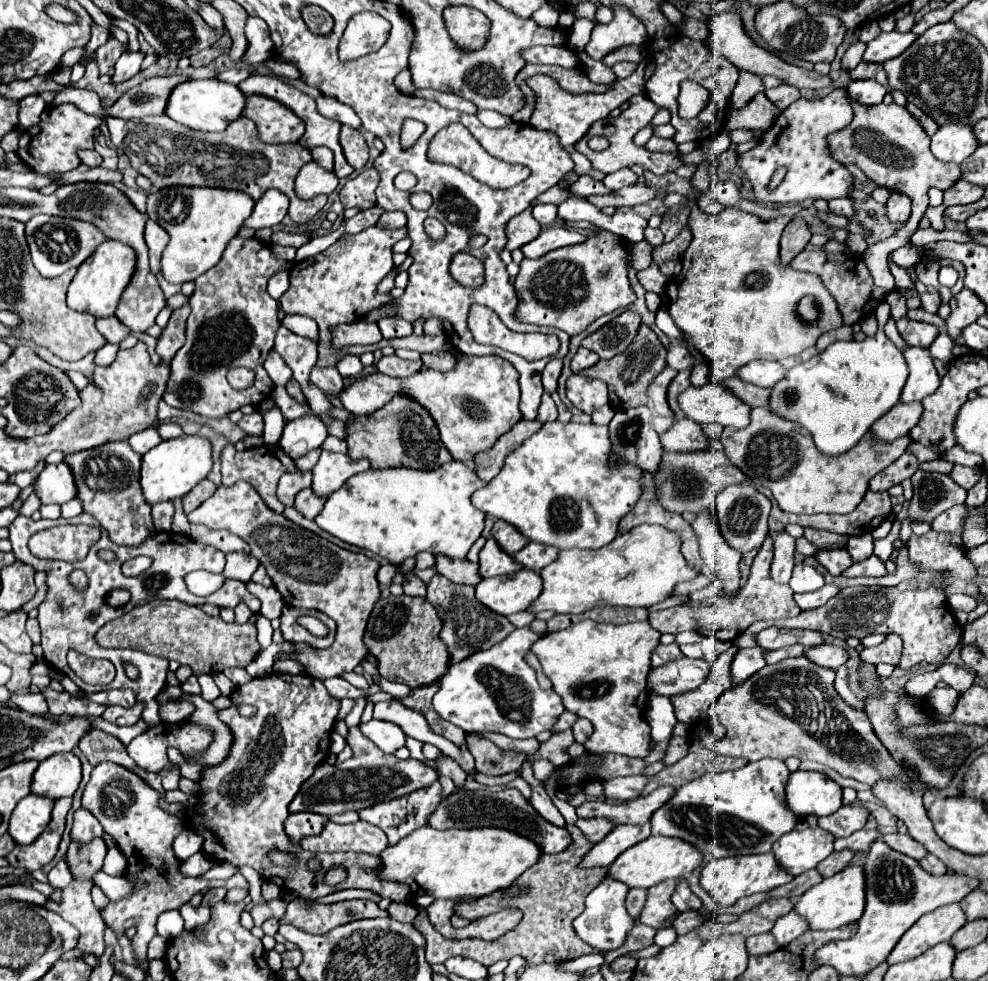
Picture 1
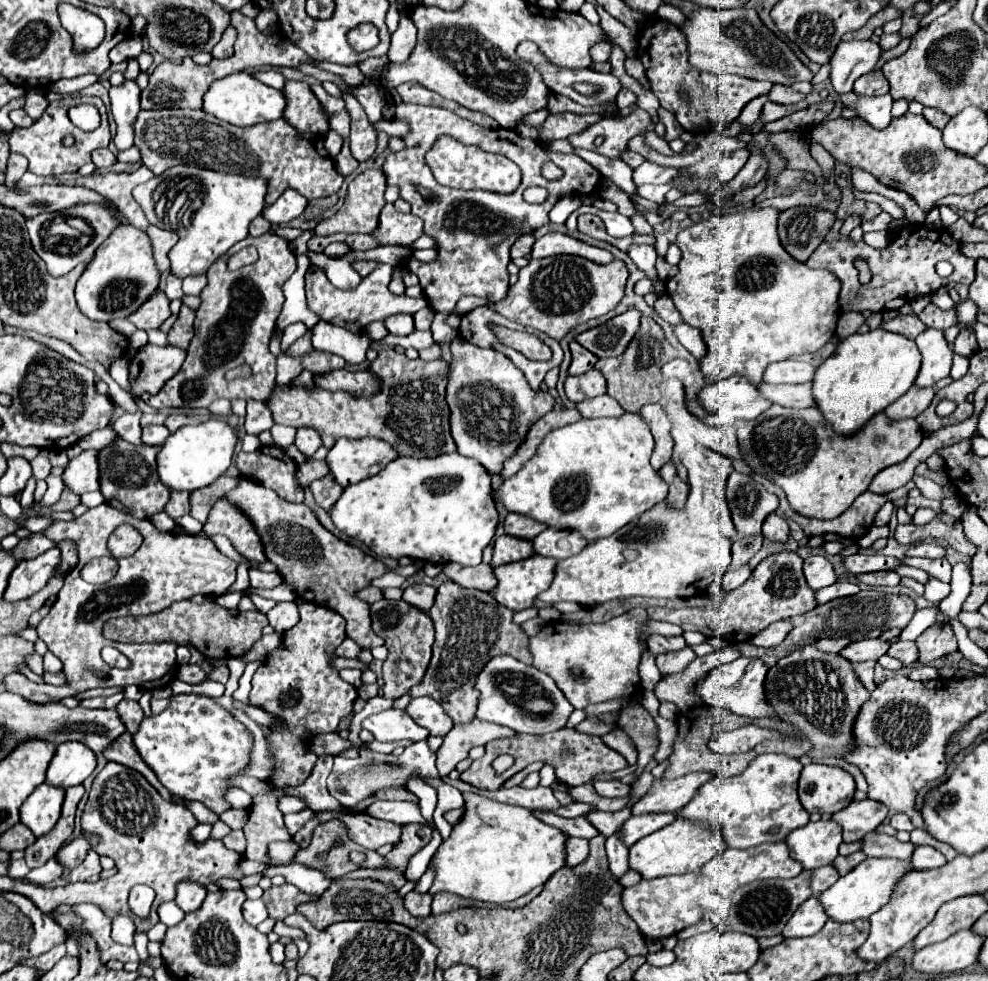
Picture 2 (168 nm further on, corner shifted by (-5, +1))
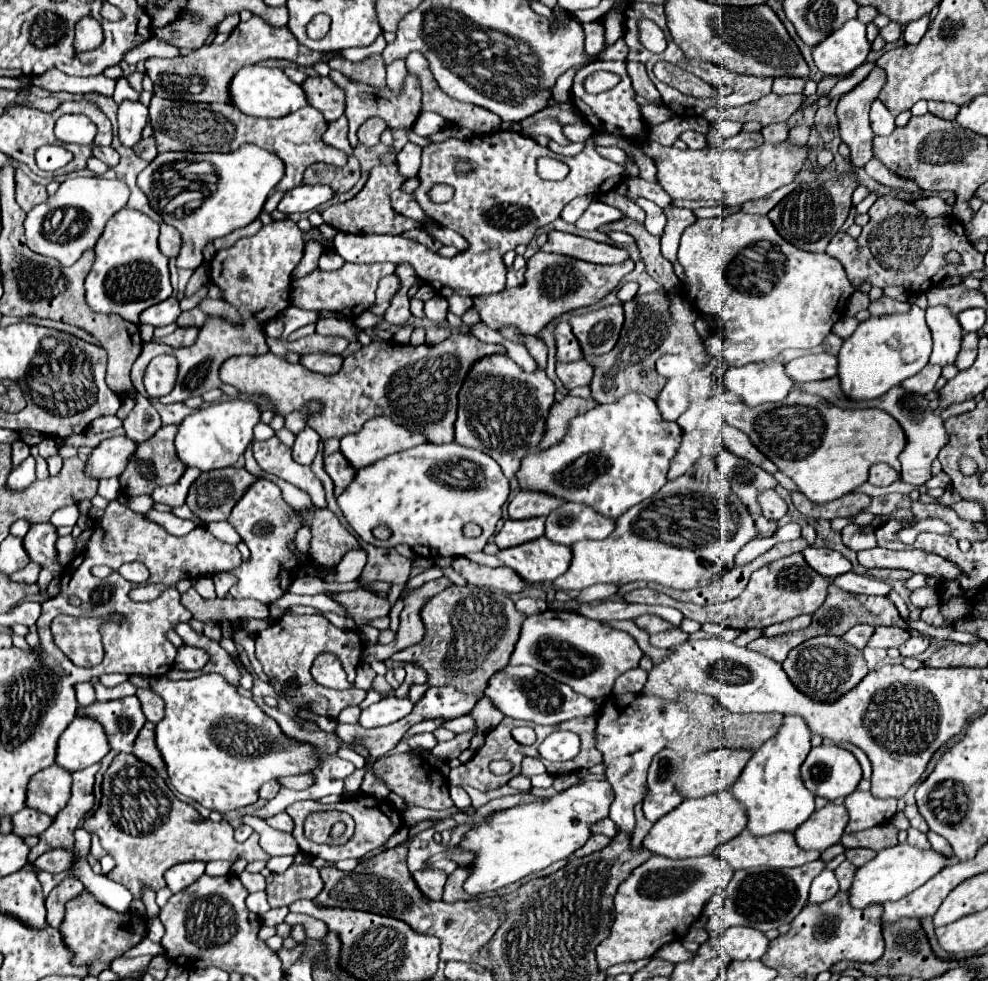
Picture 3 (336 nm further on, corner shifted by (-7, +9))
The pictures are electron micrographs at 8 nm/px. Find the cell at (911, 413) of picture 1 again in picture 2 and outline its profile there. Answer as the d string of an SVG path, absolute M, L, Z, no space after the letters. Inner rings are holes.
M911 387L901 399L897 399L897 403L891 403L885 409L885 415L891 421L901 421L901 419L915 419L917 415L921 415L929 405L931 399L935 395L933 387L927 389L919 389L919 387Z

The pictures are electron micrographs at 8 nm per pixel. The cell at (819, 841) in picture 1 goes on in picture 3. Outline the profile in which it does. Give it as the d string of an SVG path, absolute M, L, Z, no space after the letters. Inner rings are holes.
M827 803L821 809L815 809L813 815L795 831L795 839L803 849L825 851L827 847L839 843L843 829L849 821L845 805Z

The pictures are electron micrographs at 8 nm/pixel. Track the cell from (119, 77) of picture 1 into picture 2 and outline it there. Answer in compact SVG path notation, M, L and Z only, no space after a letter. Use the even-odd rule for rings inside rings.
M125 79L123 85L109 89L111 113L117 121L117 135L113 143L119 151L125 151L133 145L133 119L141 111L139 93L141 89L133 79Z

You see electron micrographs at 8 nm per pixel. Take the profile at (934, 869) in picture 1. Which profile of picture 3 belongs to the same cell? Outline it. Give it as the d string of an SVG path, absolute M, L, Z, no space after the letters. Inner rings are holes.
M909 827L909 829L907 829L907 835L909 835L909 837L907 837L907 843L909 843L909 845L919 847L919 849L927 849L927 847L931 847L929 841L927 841L927 835L925 835L925 833L921 833L921 831Z

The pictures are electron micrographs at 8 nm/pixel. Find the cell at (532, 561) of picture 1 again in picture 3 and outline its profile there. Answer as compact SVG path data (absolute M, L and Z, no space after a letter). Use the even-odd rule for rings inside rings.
M563 503L547 515L545 535L563 545L573 545L583 539L607 539L615 529L615 519L597 513L583 503Z

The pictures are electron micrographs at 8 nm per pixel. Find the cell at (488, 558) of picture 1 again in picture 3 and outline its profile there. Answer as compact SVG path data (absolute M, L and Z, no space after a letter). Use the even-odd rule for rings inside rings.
M531 517L523 521L505 521L503 529L495 535L495 543L499 549L515 547L527 541L533 541L545 533L545 517Z

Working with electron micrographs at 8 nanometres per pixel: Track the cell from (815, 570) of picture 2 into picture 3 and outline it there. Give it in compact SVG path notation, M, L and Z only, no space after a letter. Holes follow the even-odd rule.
M807 547L801 551L805 561L821 575L825 577L837 577L837 575L843 575L847 571L851 571L851 563L837 551L831 551L831 549L817 549L817 547Z

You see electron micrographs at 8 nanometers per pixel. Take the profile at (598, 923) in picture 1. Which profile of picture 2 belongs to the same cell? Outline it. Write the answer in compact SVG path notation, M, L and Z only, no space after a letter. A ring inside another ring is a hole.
M615 833L607 839L607 857L609 857L609 871L613 877L621 879L627 871L629 871L629 865L627 865L627 853L629 853L629 847L625 847L619 839L621 835Z

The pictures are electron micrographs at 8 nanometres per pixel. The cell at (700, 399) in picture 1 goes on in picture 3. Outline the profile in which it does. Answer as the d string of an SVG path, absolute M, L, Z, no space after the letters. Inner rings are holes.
M777 361L749 363L743 367L729 367L723 377L727 391L739 395L749 407L767 401L781 401L793 387L791 377L785 373L785 365Z

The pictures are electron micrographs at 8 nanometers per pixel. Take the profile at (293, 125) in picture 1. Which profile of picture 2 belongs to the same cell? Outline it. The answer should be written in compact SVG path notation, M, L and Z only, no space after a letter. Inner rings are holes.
M285 81L283 87L283 97L287 101L283 119L293 125L297 131L307 131L307 133L327 133L327 119L325 113L321 111L321 105L317 103L315 95L309 91L307 83L299 81Z

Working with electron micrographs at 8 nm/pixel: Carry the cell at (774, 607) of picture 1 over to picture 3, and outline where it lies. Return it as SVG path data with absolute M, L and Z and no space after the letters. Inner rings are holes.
M793 553L789 557L777 559L771 565L765 565L757 569L743 593L727 603L717 603L717 605L695 605L695 603L681 603L675 601L663 593L647 593L647 589L637 589L629 591L623 595L625 601L629 603L645 603L645 605L669 605L679 609L687 619L693 619L697 623L717 623L721 627L733 627L733 629L751 629L751 627L769 627L773 623L787 621L791 617L797 617L801 613L815 613L827 597L827 587L829 579L819 575L817 571L811 571L807 567L805 559L801 553Z

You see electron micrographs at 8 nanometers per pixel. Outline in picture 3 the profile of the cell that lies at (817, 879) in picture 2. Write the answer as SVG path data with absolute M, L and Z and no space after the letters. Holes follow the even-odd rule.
M843 861L843 863L835 869L835 875L837 875L839 885L841 885L843 891L847 891L847 889L851 887L855 873L857 873L857 867L855 867L853 863L849 863L849 861Z

